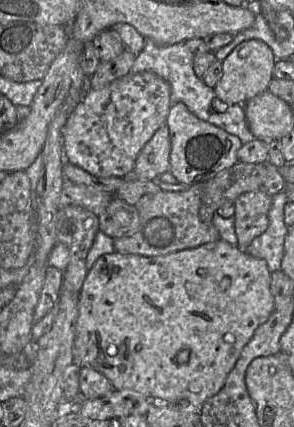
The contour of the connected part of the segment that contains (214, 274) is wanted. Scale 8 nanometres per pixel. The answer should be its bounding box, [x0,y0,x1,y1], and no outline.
[72,239,274,410]

